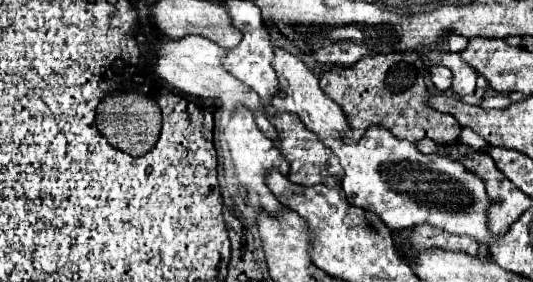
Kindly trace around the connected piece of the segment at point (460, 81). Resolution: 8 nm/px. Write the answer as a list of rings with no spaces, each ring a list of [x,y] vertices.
[[[453,52],[443,54],[441,64],[453,72],[453,86],[451,86],[451,90],[453,90],[459,98],[475,92],[477,72],[475,72],[471,66],[467,66],[467,64],[461,60],[459,54],[453,54]]]

